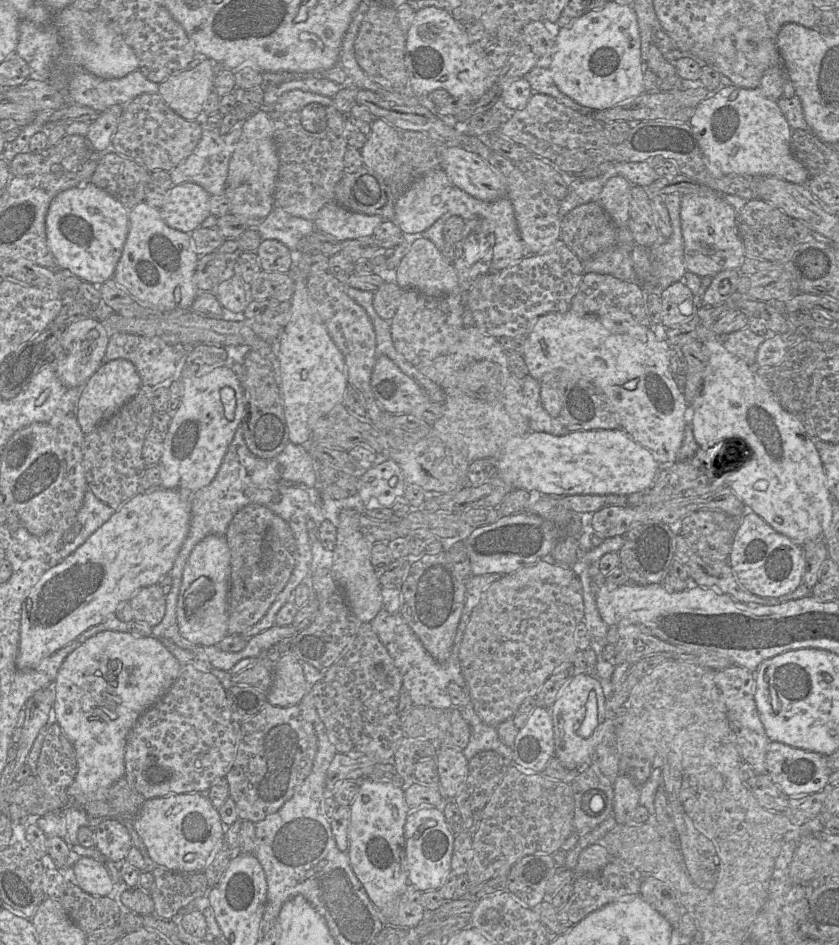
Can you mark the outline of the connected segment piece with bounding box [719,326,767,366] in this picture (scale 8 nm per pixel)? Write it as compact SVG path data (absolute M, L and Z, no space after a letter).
M748 326L739 331L719 336L723 346L749 366L756 365L758 348L767 339L763 335L755 334Z

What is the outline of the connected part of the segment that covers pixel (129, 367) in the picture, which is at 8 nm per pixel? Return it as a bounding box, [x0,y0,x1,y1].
[76,359,142,432]

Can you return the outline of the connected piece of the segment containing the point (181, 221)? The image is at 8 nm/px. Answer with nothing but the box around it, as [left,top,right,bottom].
[158,182,211,234]

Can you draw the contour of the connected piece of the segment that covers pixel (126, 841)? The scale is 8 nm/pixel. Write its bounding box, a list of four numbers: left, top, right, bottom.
[92,819,132,862]

